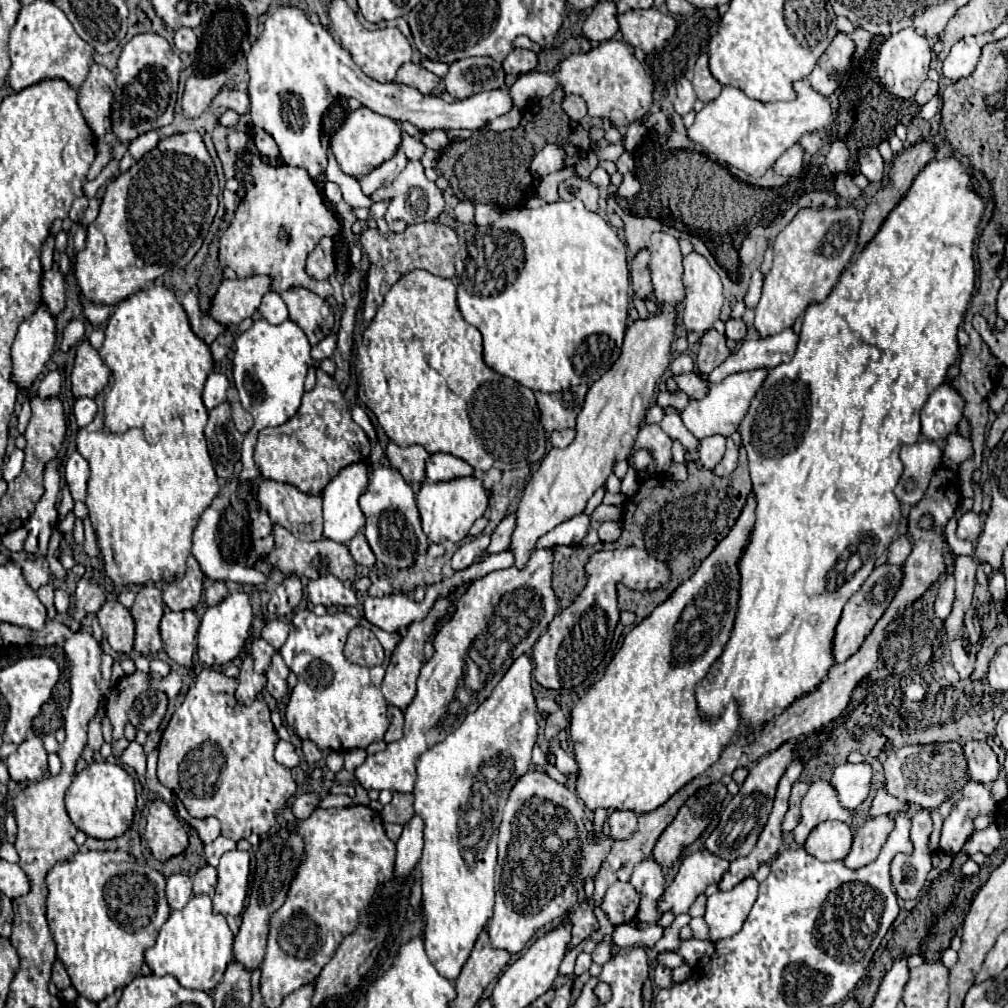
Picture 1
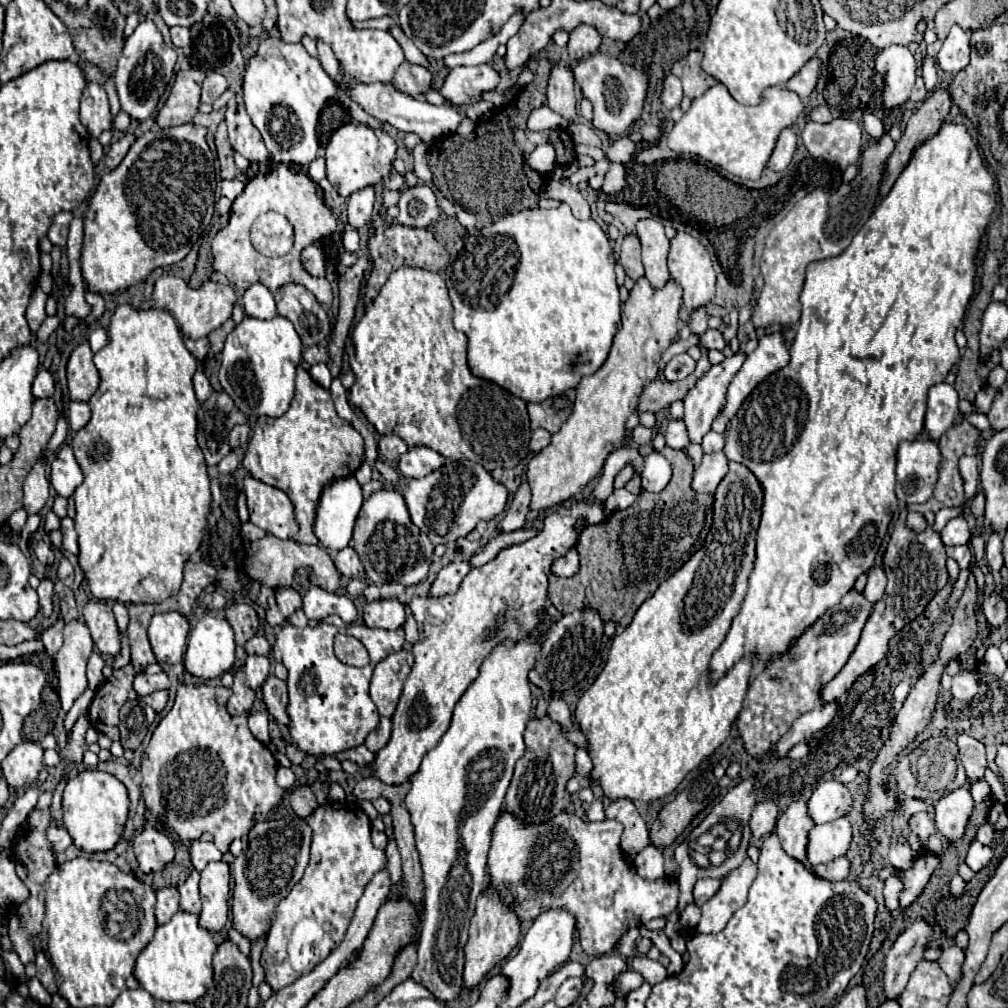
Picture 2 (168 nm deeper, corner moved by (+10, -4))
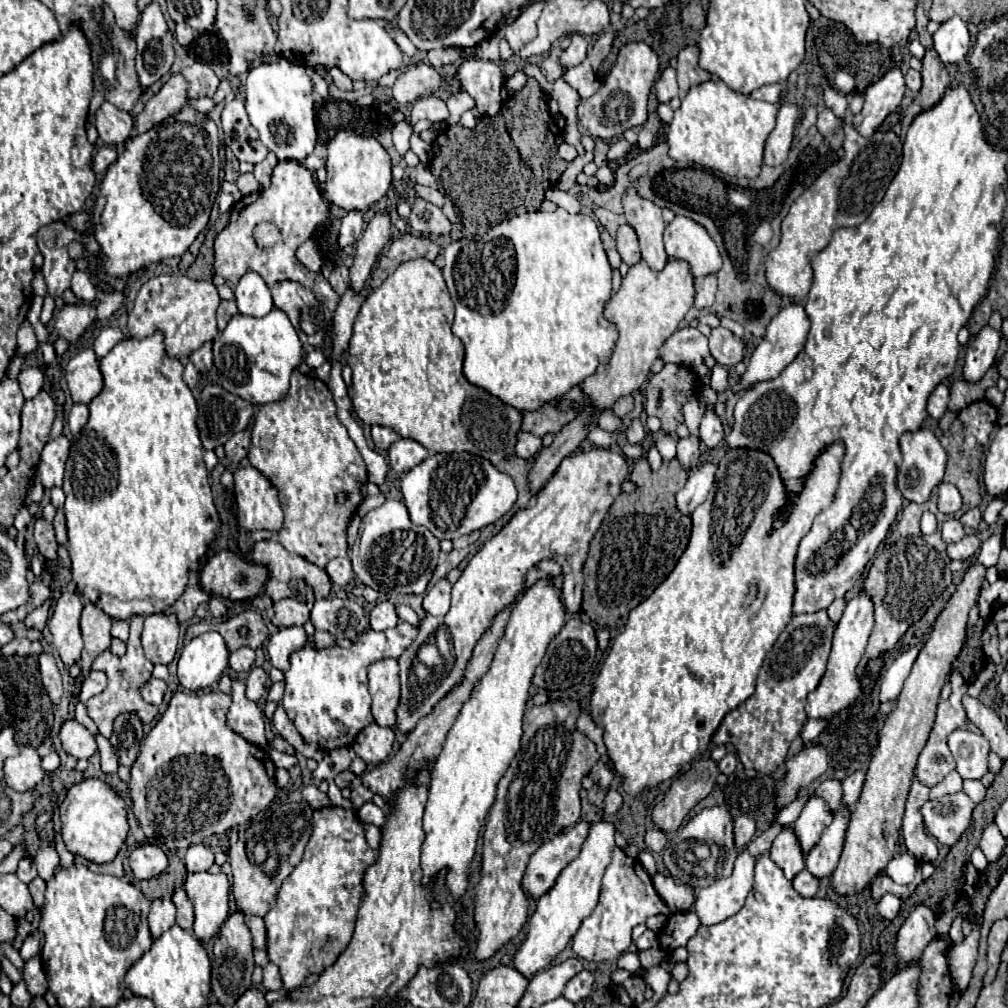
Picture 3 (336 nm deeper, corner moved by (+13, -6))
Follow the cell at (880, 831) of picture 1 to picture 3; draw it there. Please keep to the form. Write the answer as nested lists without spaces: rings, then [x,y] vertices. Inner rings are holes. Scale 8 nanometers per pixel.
[[[800,871],[800,875],[794,877],[794,889],[802,895],[802,897],[814,897],[820,889],[820,879],[816,879],[810,871]]]

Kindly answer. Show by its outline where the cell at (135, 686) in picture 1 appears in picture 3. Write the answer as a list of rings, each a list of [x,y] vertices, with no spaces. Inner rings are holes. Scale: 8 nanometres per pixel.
[[[140,615],[130,617],[130,639],[128,639],[128,651],[124,653],[124,657],[115,656],[110,651],[104,651],[94,660],[94,667],[92,669],[104,669],[106,671],[108,687],[102,693],[90,697],[86,701],[86,707],[88,707],[88,715],[96,723],[98,731],[106,739],[110,739],[110,735],[112,735],[114,719],[120,713],[124,713],[124,711],[126,713],[128,711],[136,711],[140,715],[142,723],[150,723],[158,715],[158,707],[142,701],[142,697],[140,697],[140,687],[152,677],[152,663],[144,657],[144,651],[142,651],[142,645],[140,645],[142,625],[144,625],[144,617],[140,617]]]

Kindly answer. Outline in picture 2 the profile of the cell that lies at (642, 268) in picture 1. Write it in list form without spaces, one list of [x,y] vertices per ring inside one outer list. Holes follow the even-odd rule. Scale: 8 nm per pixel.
[[[627,233],[621,245],[621,255],[619,255],[619,263],[623,265],[625,273],[635,281],[639,277],[643,277],[643,263],[641,263],[641,245],[637,235]]]

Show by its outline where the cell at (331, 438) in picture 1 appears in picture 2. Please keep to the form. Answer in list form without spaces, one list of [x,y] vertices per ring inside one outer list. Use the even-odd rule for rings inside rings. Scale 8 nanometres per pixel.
[[[303,367],[297,369],[297,387],[295,387],[295,397],[291,401],[289,411],[277,419],[259,417],[255,421],[253,437],[249,441],[249,447],[247,447],[247,453],[243,459],[245,469],[255,479],[259,479],[267,485],[275,485],[277,489],[283,489],[289,495],[289,499],[293,501],[293,507],[295,507],[295,521],[299,525],[297,541],[311,543],[311,545],[319,545],[319,539],[313,533],[313,525],[315,525],[315,513],[317,513],[317,505],[319,505],[319,497],[321,497],[323,489],[337,479],[351,477],[359,469],[361,463],[363,463],[363,437],[345,419],[341,419],[337,415],[331,393],[327,389],[323,389],[319,383],[315,383]]]

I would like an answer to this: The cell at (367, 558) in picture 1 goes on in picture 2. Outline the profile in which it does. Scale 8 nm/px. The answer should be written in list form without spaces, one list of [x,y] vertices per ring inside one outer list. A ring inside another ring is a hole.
[[[345,547],[341,549],[337,555],[335,555],[335,567],[341,575],[345,577],[355,577],[359,571],[361,571],[361,563],[359,563],[359,557],[357,553],[351,549],[351,547]]]

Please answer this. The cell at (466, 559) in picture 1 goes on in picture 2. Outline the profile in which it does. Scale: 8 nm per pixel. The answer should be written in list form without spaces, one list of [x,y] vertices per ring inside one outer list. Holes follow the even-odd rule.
[[[459,561],[459,563],[449,563],[447,567],[443,567],[437,575],[437,579],[431,585],[431,597],[443,597],[443,595],[453,595],[463,577],[469,573],[469,563],[467,561]]]

